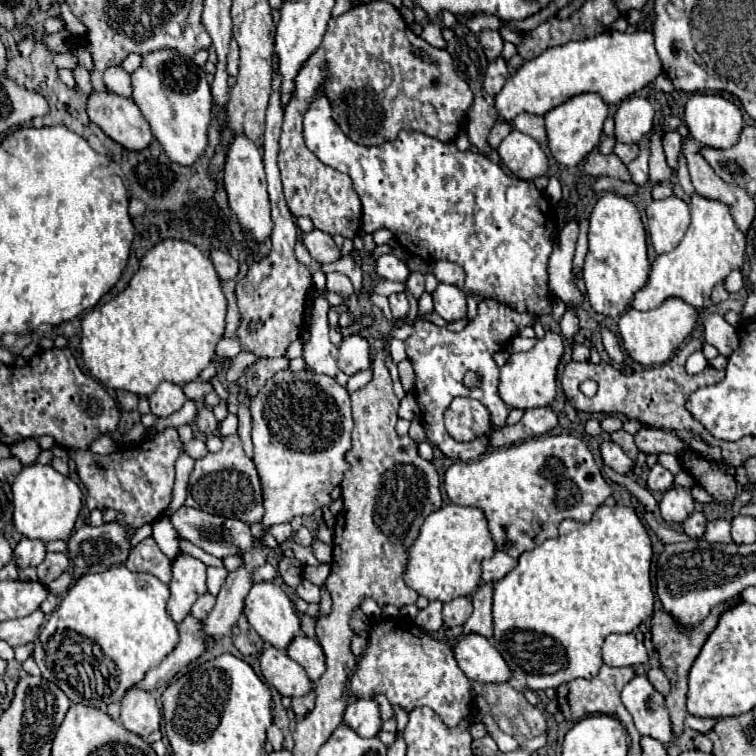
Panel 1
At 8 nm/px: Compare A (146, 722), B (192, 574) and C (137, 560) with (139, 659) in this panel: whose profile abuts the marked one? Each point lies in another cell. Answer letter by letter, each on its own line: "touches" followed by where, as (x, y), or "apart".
A: touches (124, 694)
B: touches (166, 608)
C: touches (147, 573)

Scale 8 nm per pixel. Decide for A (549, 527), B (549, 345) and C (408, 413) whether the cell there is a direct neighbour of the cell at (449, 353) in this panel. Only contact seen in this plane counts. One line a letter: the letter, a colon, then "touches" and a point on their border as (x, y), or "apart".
A: touches (471, 459)
B: touches (498, 391)
C: touches (416, 403)

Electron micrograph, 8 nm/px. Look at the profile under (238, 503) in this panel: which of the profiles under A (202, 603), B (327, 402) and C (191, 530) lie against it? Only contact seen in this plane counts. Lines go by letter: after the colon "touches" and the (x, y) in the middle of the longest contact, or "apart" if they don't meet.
A: apart
B: touches (261, 488)
C: touches (217, 514)

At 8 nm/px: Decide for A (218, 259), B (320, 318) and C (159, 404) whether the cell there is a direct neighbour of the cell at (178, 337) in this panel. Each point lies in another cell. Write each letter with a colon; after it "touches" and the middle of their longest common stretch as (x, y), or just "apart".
A: touches (214, 268)
B: apart
C: touches (163, 381)

